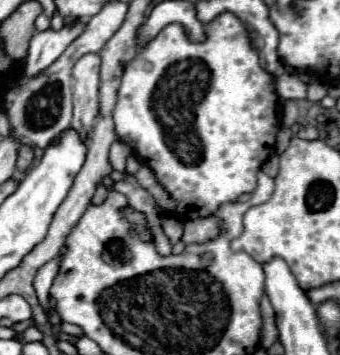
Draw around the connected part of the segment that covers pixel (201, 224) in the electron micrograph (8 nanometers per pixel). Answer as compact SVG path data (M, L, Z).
M197 218L185 222L185 234L183 242L205 242L209 238L217 236L217 220L215 218Z

